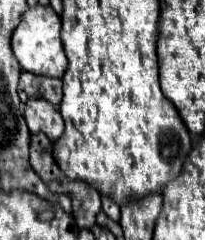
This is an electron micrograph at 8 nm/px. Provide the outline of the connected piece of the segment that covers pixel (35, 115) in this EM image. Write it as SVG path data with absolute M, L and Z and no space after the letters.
M28 99L24 109L24 119L32 133L46 133L50 141L56 141L64 133L64 119L54 105L44 99Z

